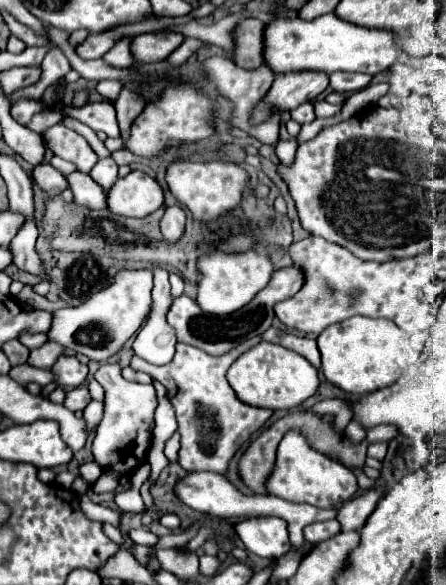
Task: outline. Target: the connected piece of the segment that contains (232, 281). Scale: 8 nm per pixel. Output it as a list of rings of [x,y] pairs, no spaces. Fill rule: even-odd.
[[[212,250],[212,254],[198,258],[198,272],[202,274],[198,282],[198,306],[208,314],[226,316],[246,306],[258,294],[258,290],[270,282],[274,264],[268,256],[262,256],[254,250],[248,250],[244,254],[224,254],[222,250]]]

